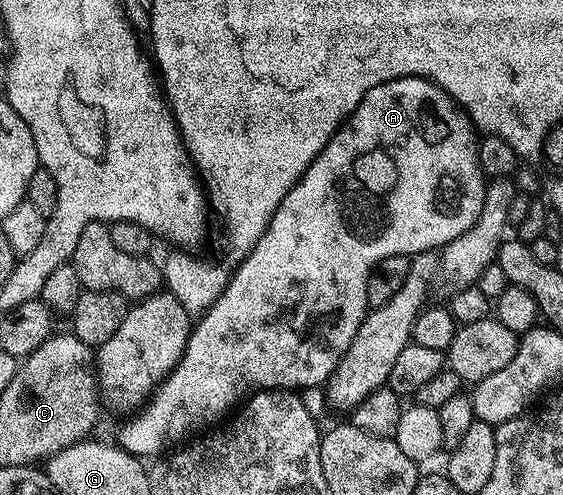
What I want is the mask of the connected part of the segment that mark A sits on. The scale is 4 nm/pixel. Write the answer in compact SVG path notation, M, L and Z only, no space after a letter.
M415 75L400 77L392 81L384 81L384 85L376 85L376 89L368 89L364 101L356 105L354 112L338 128L338 132L328 141L325 149L312 161L312 165L308 165L308 169L300 177L300 181L296 181L288 197L280 201L280 209L272 213L272 221L268 221L268 229L264 229L260 241L256 241L256 245L242 262L233 268L232 274L227 278L224 293L220 293L215 303L199 318L202 320L199 323L197 320L193 324L190 340L180 361L170 370L170 374L154 388L152 397L145 400L146 408L135 419L128 420L119 429L118 439L116 438L117 446L124 448L129 455L158 457L167 449L181 444L187 437L197 436L221 424L222 415L229 416L239 404L260 391L318 387L321 383L323 386L338 367L338 362L344 357L348 345L352 345L356 337L356 329L360 329L360 325L366 319L368 314L366 290L368 289L368 273L371 269L380 261L384 261L384 257L393 255L413 257L421 251L441 249L459 233L472 229L475 218L482 214L488 179L482 174L482 166L478 160L478 141L476 128L466 116L465 111L458 106L451 95L444 93L444 89L440 89L429 79L421 79Z

